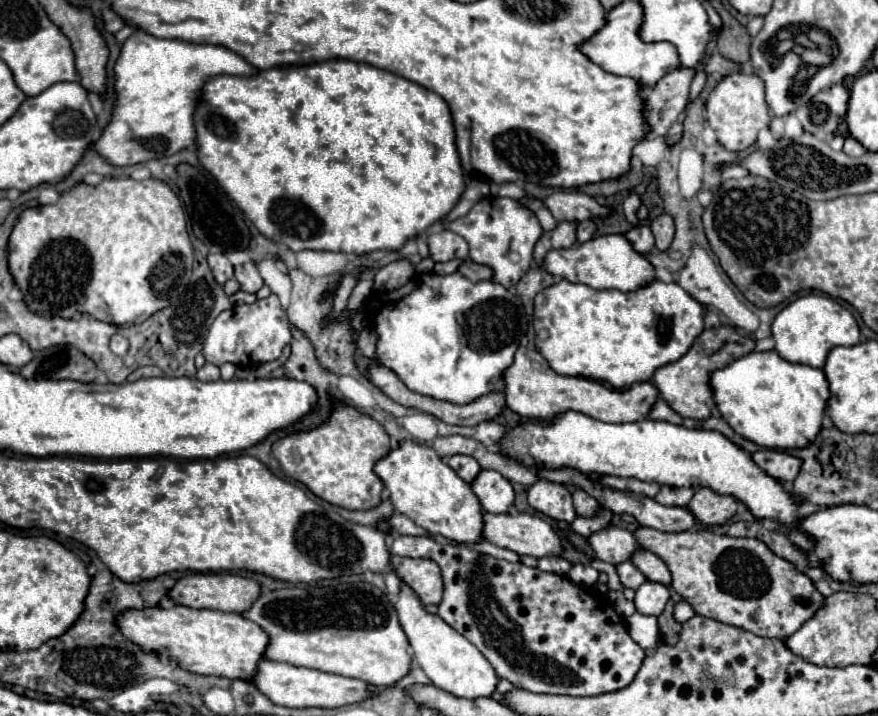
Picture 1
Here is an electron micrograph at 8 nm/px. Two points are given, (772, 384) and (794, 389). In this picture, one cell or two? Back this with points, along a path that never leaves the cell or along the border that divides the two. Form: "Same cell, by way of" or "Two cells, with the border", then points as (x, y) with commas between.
Same cell, by way of (783, 388)

